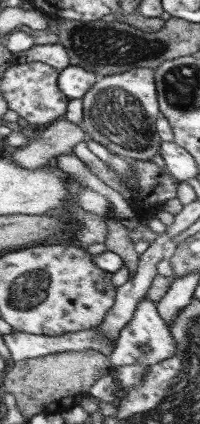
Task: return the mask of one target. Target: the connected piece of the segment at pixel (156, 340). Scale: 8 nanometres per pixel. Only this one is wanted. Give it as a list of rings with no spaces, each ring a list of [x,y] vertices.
[[[146,295],[139,303],[131,322],[121,330],[118,343],[112,354],[109,354],[109,362],[113,369],[136,363],[155,365],[175,356],[178,350],[179,345],[173,336],[170,324],[163,320],[161,313],[158,311],[157,303]]]

